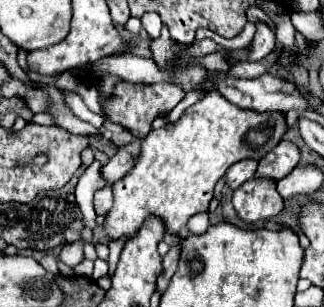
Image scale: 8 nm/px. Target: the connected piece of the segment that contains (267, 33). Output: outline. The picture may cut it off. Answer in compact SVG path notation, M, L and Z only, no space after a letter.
M255 21L255 25L257 25L257 33L255 33L255 39L251 43L251 47L253 47L251 57L249 57L251 61L263 59L265 55L269 55L275 49L275 33L273 33L273 29L263 21Z

